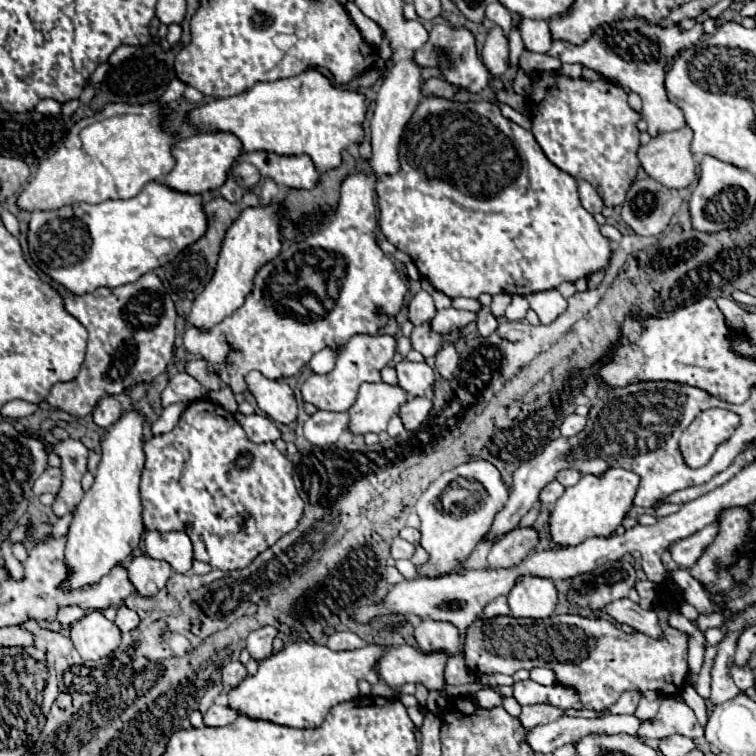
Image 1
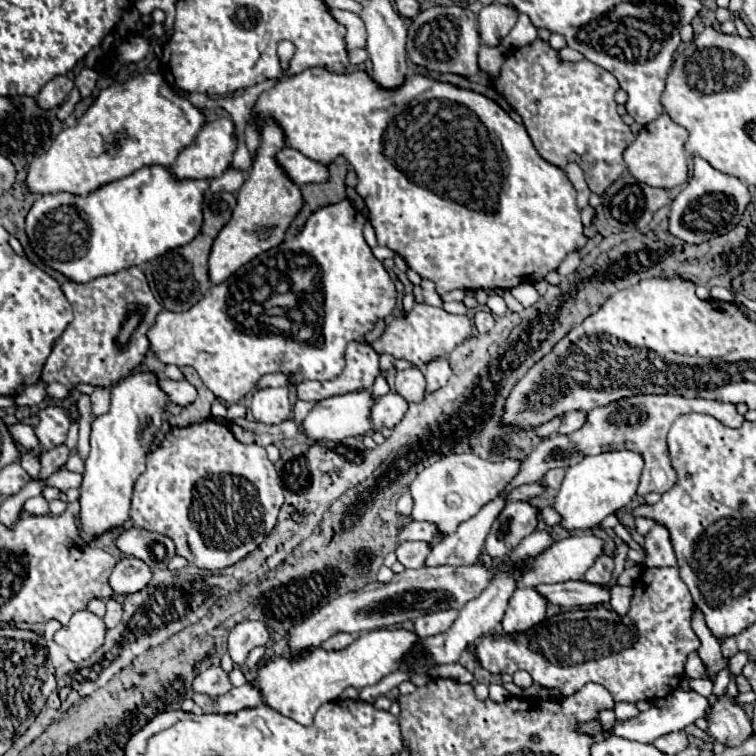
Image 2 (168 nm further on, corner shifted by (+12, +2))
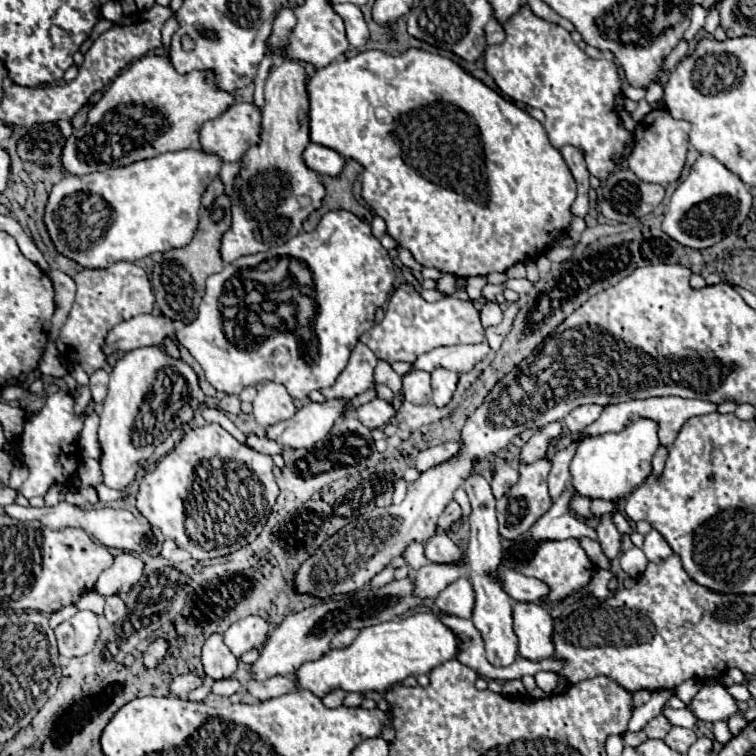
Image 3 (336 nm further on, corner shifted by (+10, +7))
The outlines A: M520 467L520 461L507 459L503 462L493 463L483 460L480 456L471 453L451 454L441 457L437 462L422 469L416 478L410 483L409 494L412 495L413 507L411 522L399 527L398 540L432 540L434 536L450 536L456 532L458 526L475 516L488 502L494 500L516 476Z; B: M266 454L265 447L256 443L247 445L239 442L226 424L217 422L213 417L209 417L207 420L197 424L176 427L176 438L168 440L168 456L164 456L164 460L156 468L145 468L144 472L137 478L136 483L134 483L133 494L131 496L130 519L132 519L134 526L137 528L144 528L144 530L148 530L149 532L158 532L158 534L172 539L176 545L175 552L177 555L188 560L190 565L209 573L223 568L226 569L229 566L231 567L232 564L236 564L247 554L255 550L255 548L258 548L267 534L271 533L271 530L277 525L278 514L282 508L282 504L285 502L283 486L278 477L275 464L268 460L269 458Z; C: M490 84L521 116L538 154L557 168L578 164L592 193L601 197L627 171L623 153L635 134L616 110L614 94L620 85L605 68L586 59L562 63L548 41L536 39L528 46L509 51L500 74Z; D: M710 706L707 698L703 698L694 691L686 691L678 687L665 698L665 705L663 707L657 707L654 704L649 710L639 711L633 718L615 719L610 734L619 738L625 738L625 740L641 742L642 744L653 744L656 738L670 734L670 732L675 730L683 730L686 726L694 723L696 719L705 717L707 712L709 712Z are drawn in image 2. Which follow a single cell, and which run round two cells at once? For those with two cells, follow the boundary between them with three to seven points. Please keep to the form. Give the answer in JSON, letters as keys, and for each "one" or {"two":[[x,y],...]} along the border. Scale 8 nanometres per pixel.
{"A":{"two":[[411,519],[427,521],[435,528],[436,535]]},"B":"one","C":"one","D":"one"}

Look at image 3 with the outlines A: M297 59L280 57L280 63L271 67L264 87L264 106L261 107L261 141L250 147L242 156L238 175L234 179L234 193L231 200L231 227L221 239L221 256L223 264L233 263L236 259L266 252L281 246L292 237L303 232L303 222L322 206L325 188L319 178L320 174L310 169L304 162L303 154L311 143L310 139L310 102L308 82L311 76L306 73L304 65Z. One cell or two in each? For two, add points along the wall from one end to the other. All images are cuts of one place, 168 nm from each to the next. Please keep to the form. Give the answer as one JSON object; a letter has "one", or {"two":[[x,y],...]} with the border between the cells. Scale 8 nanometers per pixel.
{"A":"one"}

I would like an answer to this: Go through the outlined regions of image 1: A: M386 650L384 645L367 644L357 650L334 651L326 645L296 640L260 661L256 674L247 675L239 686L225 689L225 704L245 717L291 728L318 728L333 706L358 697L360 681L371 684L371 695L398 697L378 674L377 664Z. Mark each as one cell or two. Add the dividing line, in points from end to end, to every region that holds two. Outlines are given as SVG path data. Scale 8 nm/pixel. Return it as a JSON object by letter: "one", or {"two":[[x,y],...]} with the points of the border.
{"A":"one"}

